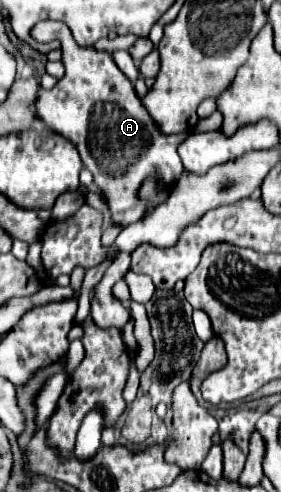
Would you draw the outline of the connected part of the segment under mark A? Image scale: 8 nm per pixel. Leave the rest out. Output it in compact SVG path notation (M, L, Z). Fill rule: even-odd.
M41 20L31 30L31 36L40 43L61 42L61 62L65 66L65 76L51 90L57 98L47 100L47 94L41 92L35 100L35 110L47 128L75 144L85 168L93 174L99 194L107 202L111 222L127 226L149 210L149 200L139 196L143 180L153 176L157 190L165 190L181 176L183 164L177 154L177 144L187 134L163 136L147 108L143 108L131 80L117 68L111 54L81 48L69 34L69 28L55 20Z

